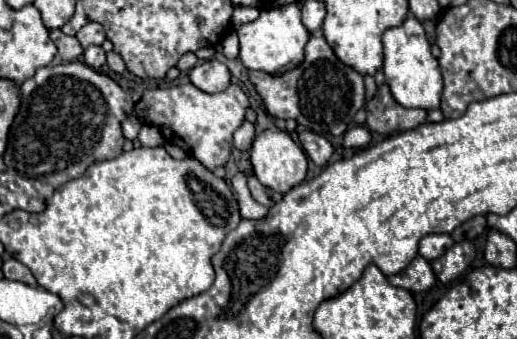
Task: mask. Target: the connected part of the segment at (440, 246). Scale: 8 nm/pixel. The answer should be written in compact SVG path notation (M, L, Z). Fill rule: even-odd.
M429 234L419 242L419 254L427 260L435 260L451 246L453 246L453 238L449 234Z

